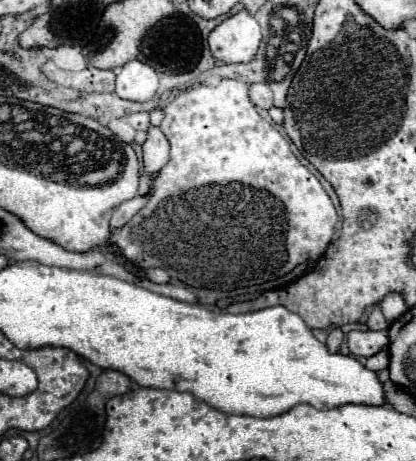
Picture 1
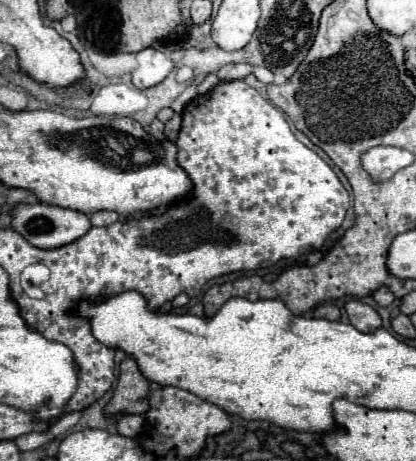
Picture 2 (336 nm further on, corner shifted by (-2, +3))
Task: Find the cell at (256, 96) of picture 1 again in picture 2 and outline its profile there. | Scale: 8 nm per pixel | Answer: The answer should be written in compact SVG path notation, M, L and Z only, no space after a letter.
M226 64L222 66L216 76L218 80L240 80L240 78L246 78L254 72L254 68L250 64Z

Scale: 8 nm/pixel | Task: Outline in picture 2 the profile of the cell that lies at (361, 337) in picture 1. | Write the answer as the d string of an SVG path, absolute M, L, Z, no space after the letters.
M352 300L352 302L346 304L346 312L348 312L350 324L356 330L364 332L364 334L374 332L374 330L380 328L380 316L378 316L378 312L372 306L368 306L368 304Z

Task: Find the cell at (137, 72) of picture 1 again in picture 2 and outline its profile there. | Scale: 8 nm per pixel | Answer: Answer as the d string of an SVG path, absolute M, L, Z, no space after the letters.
M146 48L136 54L138 68L132 72L132 84L136 88L150 88L160 84L172 70L172 60L154 48Z

